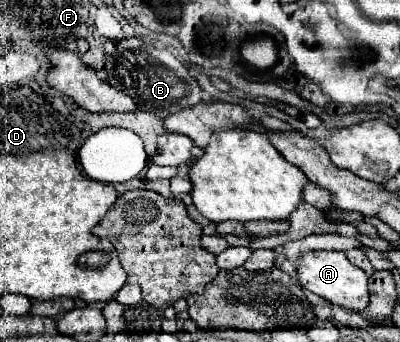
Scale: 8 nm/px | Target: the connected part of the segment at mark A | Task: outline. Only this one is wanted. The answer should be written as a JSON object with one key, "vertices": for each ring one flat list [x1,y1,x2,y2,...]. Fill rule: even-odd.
{"vertices":[[320,250,320,252,300,254,298,266,296,266,296,278,306,290,330,300,332,304,336,304,340,308,360,312,368,304,368,278,362,272,362,268,348,262,344,252]]}

